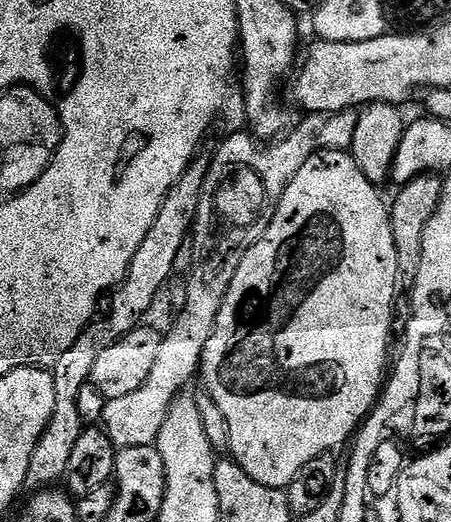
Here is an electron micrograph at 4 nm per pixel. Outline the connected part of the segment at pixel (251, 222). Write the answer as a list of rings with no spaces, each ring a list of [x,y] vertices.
[[[348,109],[345,113],[338,113],[335,115],[308,115],[305,116],[303,119],[304,122],[301,123],[300,126],[297,127],[296,130],[291,133],[291,131],[285,132],[283,136],[281,136],[279,139],[272,139],[269,140],[267,143],[265,143],[263,140],[257,139],[252,136],[251,132],[243,131],[244,133],[236,133],[233,135],[233,137],[228,137],[225,139],[224,142],[221,143],[220,146],[217,147],[216,153],[213,152],[211,154],[212,158],[212,166],[208,169],[208,174],[206,175],[206,179],[204,180],[204,190],[202,191],[202,195],[200,196],[200,202],[198,203],[198,215],[196,216],[196,224],[192,227],[192,232],[190,234],[190,244],[192,246],[192,268],[190,272],[187,274],[186,280],[188,280],[188,286],[184,289],[184,305],[182,301],[182,308],[177,312],[176,314],[176,321],[172,324],[171,329],[168,330],[167,333],[163,334],[160,346],[158,347],[158,359],[156,362],[154,362],[154,371],[150,371],[150,379],[146,379],[146,383],[142,383],[142,387],[138,387],[138,391],[134,391],[130,395],[122,395],[122,399],[108,399],[108,402],[106,403],[106,411],[104,412],[104,420],[102,422],[102,428],[105,433],[108,434],[108,437],[111,441],[116,444],[117,450],[125,449],[126,447],[146,447],[147,445],[155,445],[156,440],[158,439],[158,435],[162,431],[162,425],[166,423],[166,413],[170,411],[170,403],[174,403],[174,399],[180,394],[185,392],[189,388],[188,384],[192,381],[192,376],[195,378],[197,374],[200,372],[200,360],[202,359],[202,351],[206,351],[206,343],[210,343],[210,335],[214,331],[214,327],[218,323],[218,311],[222,311],[222,303],[226,299],[226,291],[230,291],[230,279],[234,279],[234,271],[238,271],[238,263],[242,263],[242,259],[246,255],[246,251],[250,251],[250,247],[254,247],[254,243],[258,243],[258,239],[262,239],[262,235],[266,231],[266,227],[270,227],[270,223],[274,219],[274,215],[276,214],[276,208],[278,207],[278,203],[282,199],[282,195],[286,191],[286,187],[289,185],[289,183],[294,179],[294,175],[298,175],[298,171],[302,171],[302,163],[306,163],[306,159],[310,159],[313,155],[313,153],[317,152],[317,150],[321,149],[342,149],[345,151],[351,150],[352,144],[354,143],[354,127],[358,127],[358,119],[360,118],[360,113],[357,112],[356,109]]]

